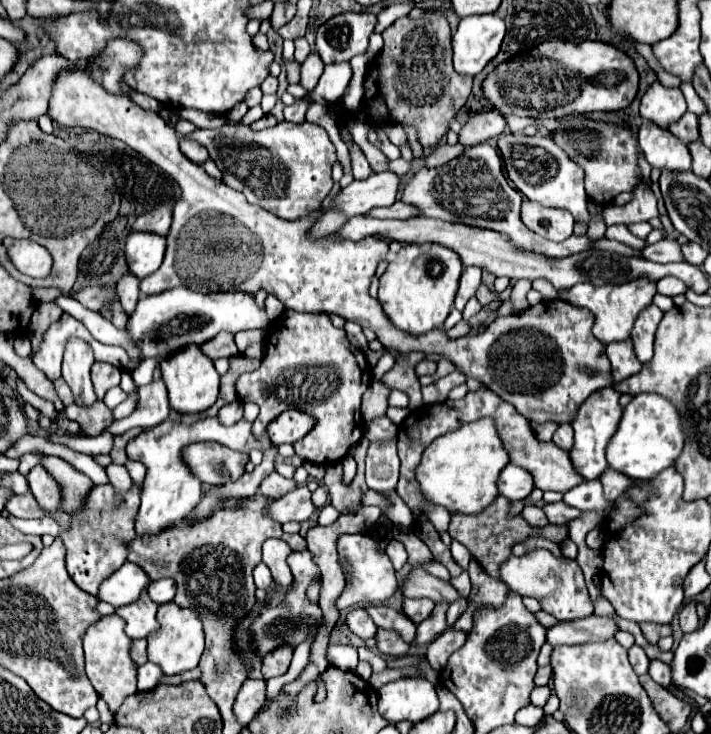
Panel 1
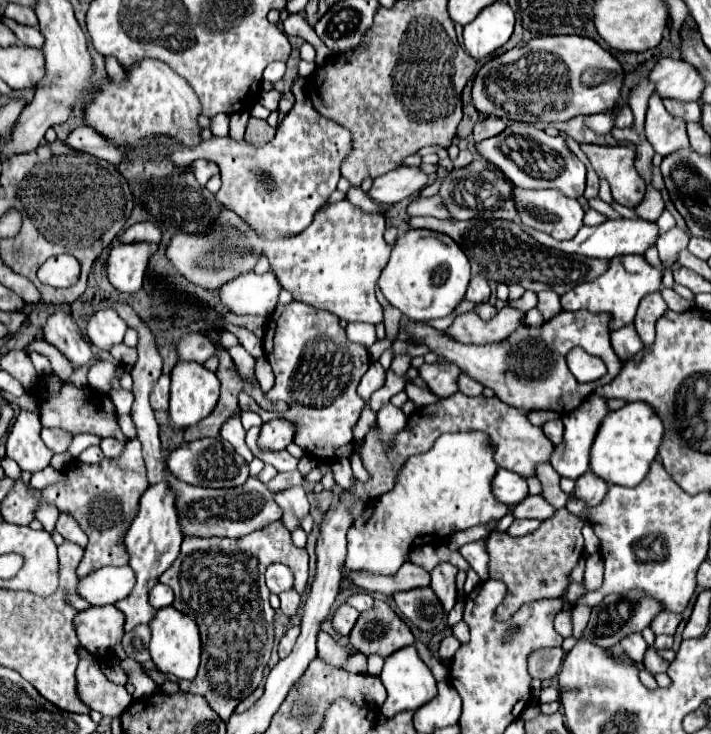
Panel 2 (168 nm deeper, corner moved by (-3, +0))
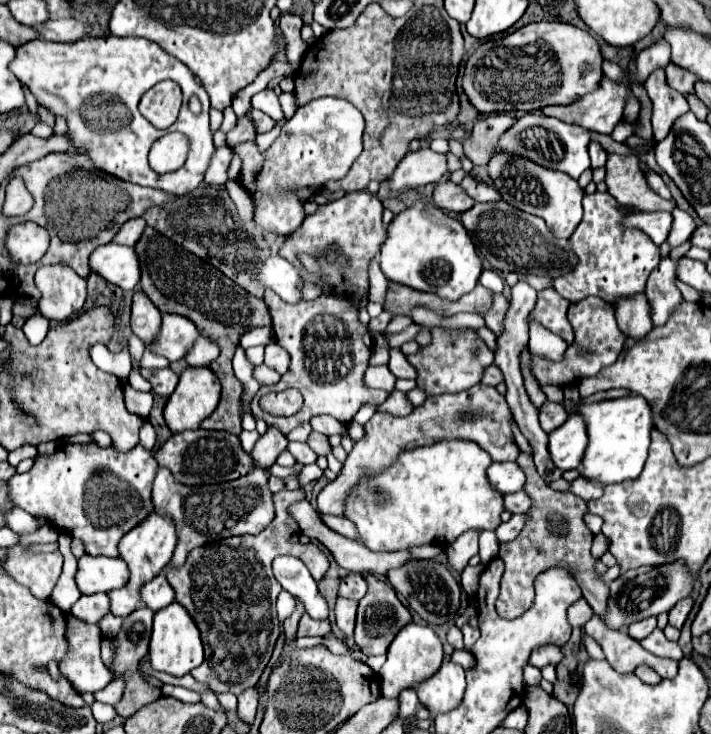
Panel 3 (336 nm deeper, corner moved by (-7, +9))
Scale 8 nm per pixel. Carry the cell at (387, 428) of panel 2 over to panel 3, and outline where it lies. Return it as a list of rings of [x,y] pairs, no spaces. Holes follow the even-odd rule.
[[[368,366],[364,374],[364,382],[368,388],[380,388],[380,390],[392,392],[396,376],[388,370],[388,366]]]

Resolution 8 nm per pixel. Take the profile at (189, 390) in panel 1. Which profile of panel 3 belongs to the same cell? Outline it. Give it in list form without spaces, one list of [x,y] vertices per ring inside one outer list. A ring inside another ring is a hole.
[[[188,366],[180,374],[178,386],[172,392],[172,396],[168,398],[168,404],[164,408],[166,424],[174,434],[184,432],[184,430],[196,430],[200,426],[200,422],[216,410],[218,402],[220,402],[220,380],[218,380],[218,376],[208,366],[200,366],[200,368]]]

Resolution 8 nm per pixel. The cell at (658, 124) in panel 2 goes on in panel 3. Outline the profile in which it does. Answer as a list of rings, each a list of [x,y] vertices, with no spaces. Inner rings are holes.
[[[656,70],[648,82],[646,92],[652,100],[652,128],[654,128],[654,140],[660,142],[668,132],[672,130],[672,122],[676,122],[678,116],[688,112],[688,102],[684,96],[674,92],[666,84],[664,70]]]

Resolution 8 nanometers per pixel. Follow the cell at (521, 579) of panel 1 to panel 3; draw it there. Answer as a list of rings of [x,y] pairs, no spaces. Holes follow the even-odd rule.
[[[596,614],[584,624],[584,632],[602,646],[606,660],[616,672],[628,674],[628,672],[634,672],[640,664],[648,664],[650,668],[656,668],[656,672],[662,678],[674,678],[678,672],[676,660],[656,658],[654,654],[646,652],[640,646],[640,642],[632,640],[626,632],[606,628],[602,618]]]

